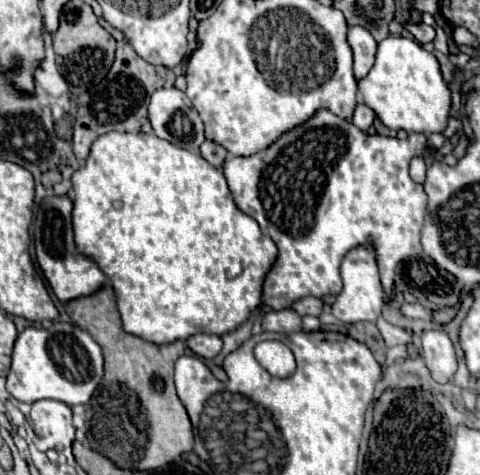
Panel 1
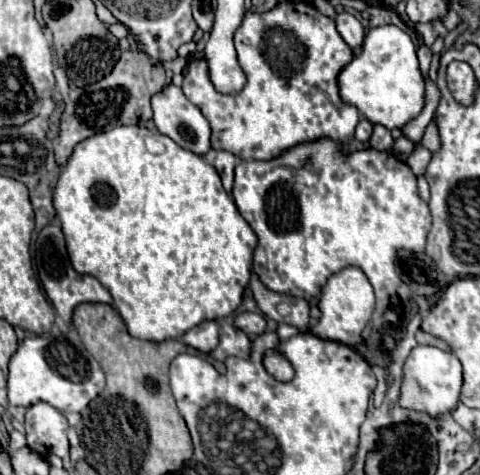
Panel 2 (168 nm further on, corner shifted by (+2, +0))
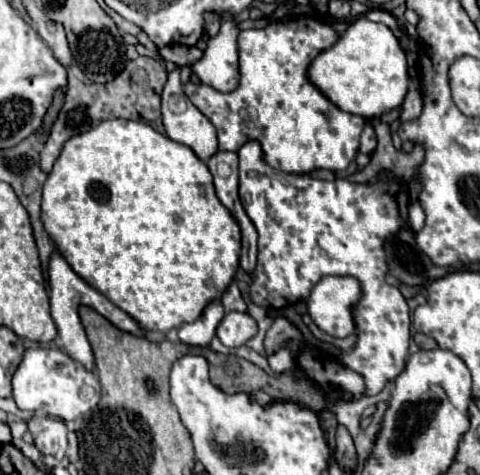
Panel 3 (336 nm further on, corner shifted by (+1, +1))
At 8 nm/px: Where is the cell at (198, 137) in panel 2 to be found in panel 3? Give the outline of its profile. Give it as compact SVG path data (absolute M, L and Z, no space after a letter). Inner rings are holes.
M180 67L168 73L168 83L164 85L162 93L162 123L166 129L166 135L182 145L188 145L202 161L208 161L216 151L218 151L218 141L216 141L216 131L214 125L190 103L186 97L182 83L180 83Z

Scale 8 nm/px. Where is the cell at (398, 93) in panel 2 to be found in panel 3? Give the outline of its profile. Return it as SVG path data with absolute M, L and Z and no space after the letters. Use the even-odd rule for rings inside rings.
M364 15L346 27L334 47L328 47L310 63L308 79L338 109L364 119L372 119L400 107L408 91L406 57L394 33L384 23L368 21Z

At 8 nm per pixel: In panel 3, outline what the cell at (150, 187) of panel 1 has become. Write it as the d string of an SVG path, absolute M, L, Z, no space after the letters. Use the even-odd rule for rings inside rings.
M108 119L98 123L98 127L92 127L90 131L78 133L70 137L56 163L54 169L48 173L48 179L44 183L42 191L42 225L46 227L46 233L50 235L50 241L54 249L68 261L68 265L74 269L76 275L80 275L88 285L98 289L102 295L106 295L114 305L118 305L122 311L126 311L130 317L134 317L146 331L158 331L168 333L174 327L180 327L182 323L190 323L202 315L204 307L220 299L224 289L232 283L234 273L240 265L240 247L242 247L242 235L236 219L230 215L230 211L220 203L214 191L212 175L208 167L194 155L194 151L186 145L174 143L170 137L158 133L144 121L128 121L128 119Z

